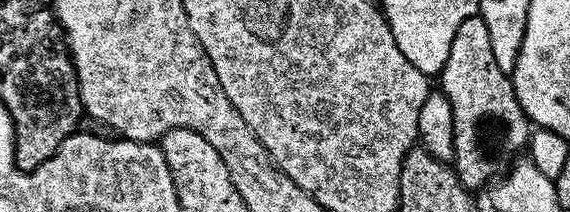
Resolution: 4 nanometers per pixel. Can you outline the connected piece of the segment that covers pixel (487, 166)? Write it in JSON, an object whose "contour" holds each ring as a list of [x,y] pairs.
{"contour":[[[481,16],[464,20],[464,24],[456,28],[440,81],[441,93],[445,94],[448,104],[452,104],[452,165],[463,186],[478,192],[489,178],[497,179],[507,169],[511,159],[518,156],[513,154],[527,149],[532,133],[532,123],[520,108],[520,100],[516,100],[511,75],[500,72],[496,65],[488,28]]]}

